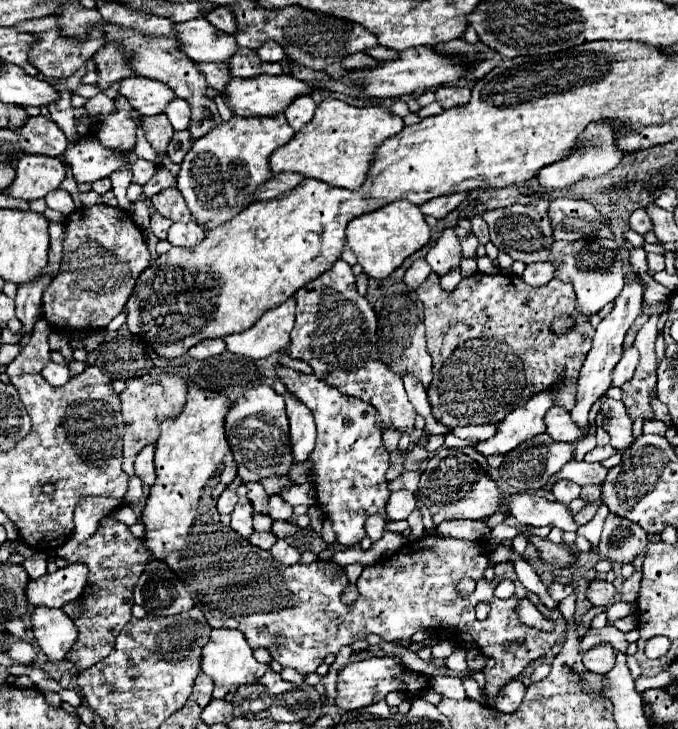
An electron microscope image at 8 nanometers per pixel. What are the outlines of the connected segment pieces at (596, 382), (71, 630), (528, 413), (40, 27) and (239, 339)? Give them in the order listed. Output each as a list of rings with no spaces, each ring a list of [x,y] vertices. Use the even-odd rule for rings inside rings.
[[[634,276],[632,280],[626,282],[626,286],[622,288],[620,296],[616,298],[614,310],[598,324],[596,336],[594,336],[594,342],[592,342],[592,350],[588,352],[586,362],[584,362],[584,366],[582,366],[582,370],[580,370],[576,404],[574,404],[574,408],[570,410],[572,420],[574,420],[580,428],[586,428],[586,426],[588,426],[588,412],[590,412],[590,408],[592,408],[594,402],[596,402],[598,398],[602,398],[602,396],[606,394],[606,390],[612,386],[612,370],[616,368],[616,364],[618,364],[620,358],[622,358],[622,342],[624,342],[624,336],[626,336],[628,328],[632,326],[632,322],[636,320],[636,316],[640,314],[640,308],[642,308],[642,284],[640,284],[640,278]]]
[[[36,606],[32,612],[32,630],[38,646],[44,650],[48,660],[60,662],[66,658],[66,650],[76,642],[76,626],[62,610]]]
[[[558,386],[558,388],[552,388],[548,392],[540,392],[540,394],[532,396],[532,400],[528,400],[524,406],[510,412],[498,424],[498,430],[492,438],[478,442],[474,448],[486,458],[492,454],[508,454],[516,446],[520,446],[522,442],[546,432],[544,412],[554,406],[552,400],[560,388],[564,388],[564,386]]]
[[[52,16],[36,18],[36,20],[24,20],[22,24],[16,24],[14,28],[18,32],[34,34],[36,40],[34,40],[30,52],[28,52],[28,62],[38,72],[42,72],[44,76],[52,76],[52,78],[68,78],[68,76],[72,76],[102,46],[100,36],[96,36],[96,32],[92,32],[92,40],[88,40],[88,44],[72,44],[72,40],[60,40],[60,32],[56,32],[56,20],[52,20]]]
[[[290,298],[284,304],[280,304],[278,308],[270,310],[266,316],[262,316],[250,330],[224,336],[226,350],[232,354],[246,356],[246,358],[266,358],[266,356],[286,348],[290,344],[290,332],[294,328],[294,308],[296,308],[296,302],[294,302],[294,298]]]

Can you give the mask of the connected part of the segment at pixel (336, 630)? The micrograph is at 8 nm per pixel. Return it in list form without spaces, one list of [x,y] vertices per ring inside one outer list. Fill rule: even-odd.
[[[202,388],[188,390],[188,402],[182,414],[176,416],[176,420],[166,420],[160,426],[162,434],[156,442],[156,456],[154,456],[158,478],[150,488],[150,496],[142,510],[142,524],[146,528],[142,540],[144,548],[150,550],[152,558],[166,562],[168,568],[184,582],[186,590],[194,600],[194,606],[204,612],[212,628],[240,630],[246,636],[250,648],[258,648],[258,646],[268,648],[278,664],[282,664],[284,668],[294,668],[300,674],[316,672],[316,668],[324,662],[328,654],[336,654],[342,646],[356,642],[358,638],[366,638],[368,634],[378,634],[386,642],[408,640],[420,628],[432,628],[444,638],[454,638],[454,642],[460,642],[462,634],[470,634],[474,636],[478,650],[486,658],[484,690],[488,696],[496,696],[496,692],[500,692],[504,684],[516,678],[526,668],[528,662],[544,656],[564,634],[566,624],[560,610],[548,610],[538,600],[536,594],[528,592],[518,582],[512,562],[494,566],[496,572],[494,582],[484,580],[484,570],[490,564],[484,542],[468,542],[468,540],[454,540],[454,538],[440,538],[440,536],[424,536],[416,542],[408,542],[394,556],[364,568],[364,572],[356,582],[360,590],[360,600],[356,600],[356,604],[352,606],[344,606],[340,602],[340,594],[348,586],[348,576],[344,568],[338,566],[336,562],[316,560],[310,564],[298,562],[292,566],[282,566],[278,560],[274,560],[274,556],[268,550],[252,546],[250,540],[242,538],[232,528],[224,526],[218,520],[218,512],[216,512],[216,500],[222,494],[222,490],[236,478],[236,468],[238,468],[224,436],[224,412],[228,412],[228,408],[230,408],[230,400],[226,396],[220,396],[218,392],[204,392]],[[462,576],[470,576],[476,582],[476,590],[468,598],[458,598],[456,594],[456,582]],[[502,578],[510,578],[512,582],[516,582],[516,592],[508,600],[500,600],[494,596],[494,588]],[[522,598],[528,598],[542,612],[542,616],[552,618],[556,622],[556,628],[552,632],[544,632],[520,624],[514,610],[518,600]],[[484,600],[490,602],[490,614],[486,620],[478,622],[476,606]],[[278,636],[284,638],[282,646],[276,644]],[[504,642],[512,642],[512,646],[504,648]]]

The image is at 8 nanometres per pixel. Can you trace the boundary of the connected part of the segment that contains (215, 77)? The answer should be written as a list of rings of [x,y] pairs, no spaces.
[[[196,64],[196,68],[204,74],[206,84],[218,92],[224,92],[228,80],[230,80],[230,72],[226,64]]]

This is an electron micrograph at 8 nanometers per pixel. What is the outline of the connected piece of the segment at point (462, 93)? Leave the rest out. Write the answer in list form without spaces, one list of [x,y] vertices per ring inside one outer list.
[[[440,86],[434,94],[436,94],[436,102],[442,108],[464,106],[470,100],[470,90],[468,88],[458,88],[458,86]]]

